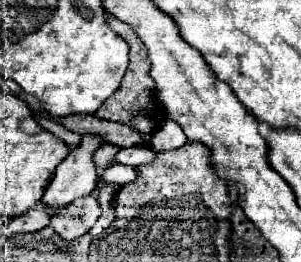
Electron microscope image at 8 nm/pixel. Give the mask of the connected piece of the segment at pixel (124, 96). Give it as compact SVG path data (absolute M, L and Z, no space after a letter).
M122 25L122 31L118 29L116 33L122 35L126 39L126 43L130 45L130 65L122 77L120 89L104 105L100 105L100 109L94 115L98 119L116 121L116 123L132 127L134 131L138 131L142 135L142 139L152 139L152 133L158 127L160 119L166 119L166 111L162 109L162 105L156 101L154 93L152 93L156 89L156 85L154 85L154 79L148 75L150 61L146 61L146 47L142 45L142 41L138 41L138 35L128 29L128 25Z

